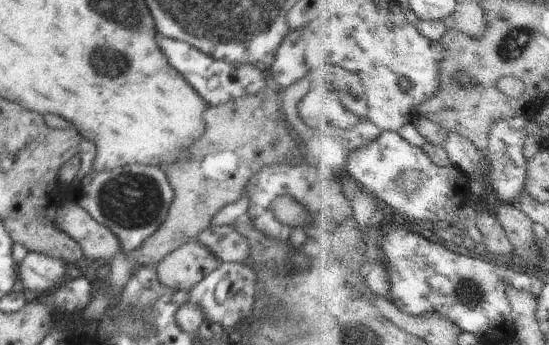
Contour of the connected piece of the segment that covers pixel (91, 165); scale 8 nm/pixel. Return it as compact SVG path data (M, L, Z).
M82 137L78 154L80 158L80 169L78 175L72 180L73 190L75 190L75 202L82 206L97 222L109 227L113 234L117 235L121 245L121 252L133 253L140 248L141 243L146 241L167 218L169 207L174 199L174 190L170 185L166 174L159 166L121 166L121 170L105 169L98 171L96 146L92 140Z

